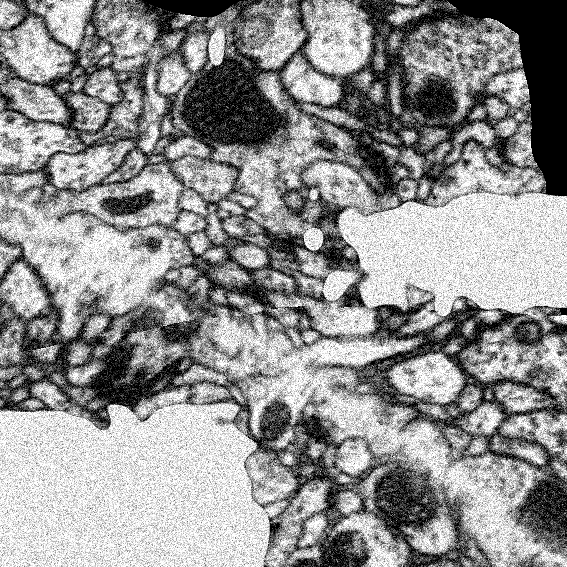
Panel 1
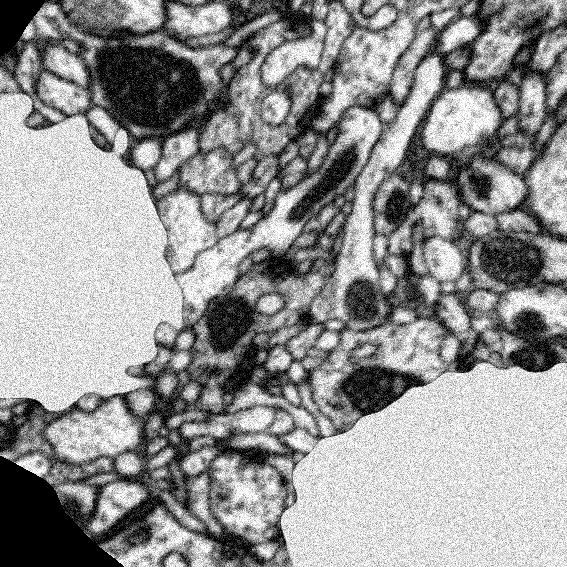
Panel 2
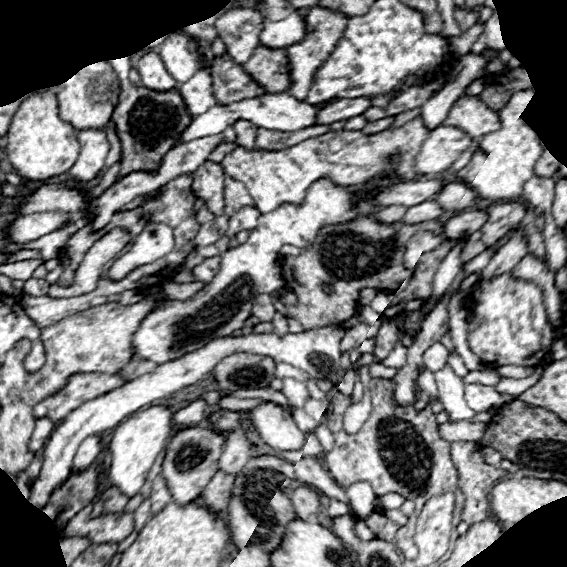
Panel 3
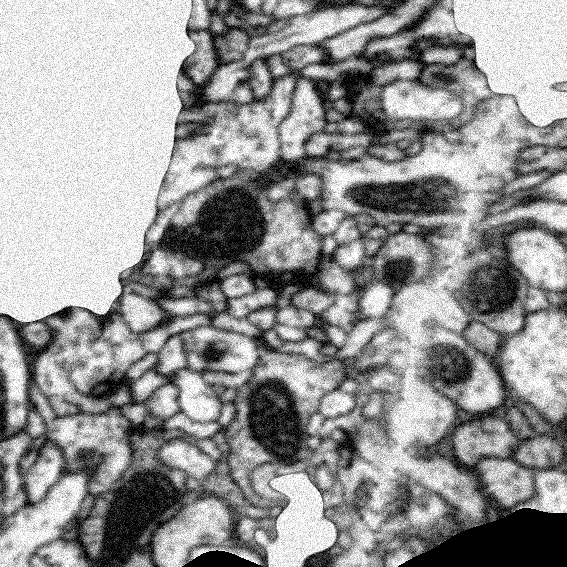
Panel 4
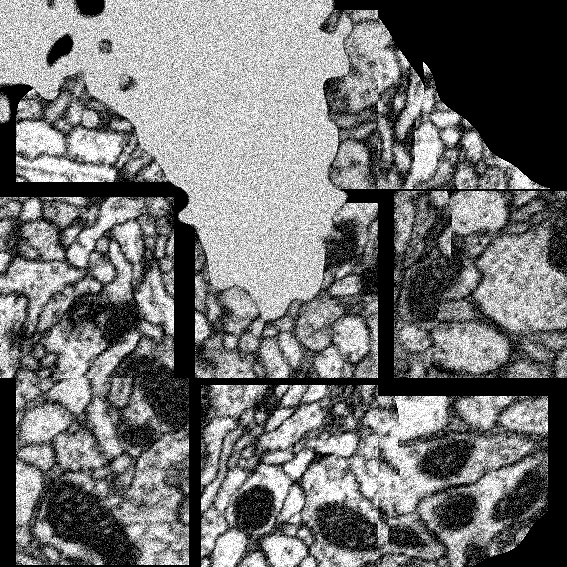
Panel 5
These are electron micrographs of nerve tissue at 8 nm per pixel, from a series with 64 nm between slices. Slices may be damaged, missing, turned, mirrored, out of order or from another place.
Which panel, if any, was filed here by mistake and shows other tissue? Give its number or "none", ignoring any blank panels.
none

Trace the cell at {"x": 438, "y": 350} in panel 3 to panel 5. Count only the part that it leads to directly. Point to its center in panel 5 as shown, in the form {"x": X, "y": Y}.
{"x": 228, "y": 553}

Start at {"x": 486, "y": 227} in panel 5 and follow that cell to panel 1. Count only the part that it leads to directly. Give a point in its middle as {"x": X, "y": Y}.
{"x": 432, "y": 377}

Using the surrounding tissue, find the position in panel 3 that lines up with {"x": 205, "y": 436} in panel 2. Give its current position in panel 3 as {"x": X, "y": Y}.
{"x": 466, "y": 279}

